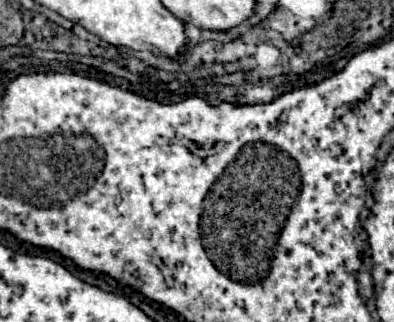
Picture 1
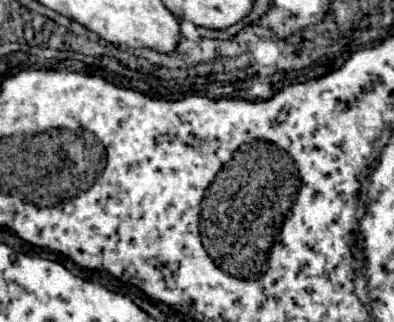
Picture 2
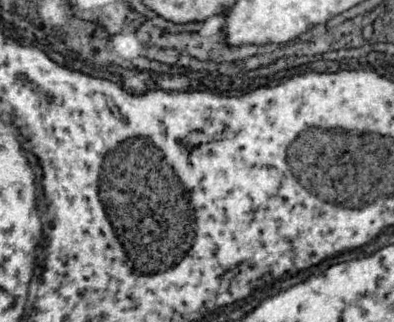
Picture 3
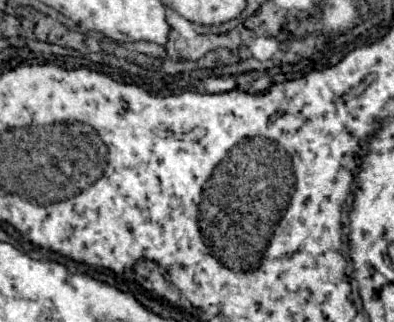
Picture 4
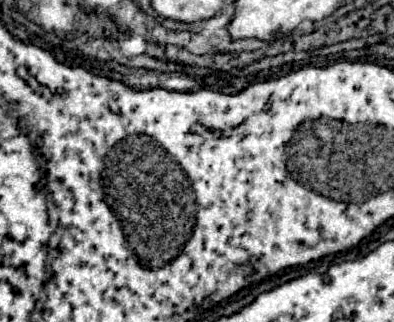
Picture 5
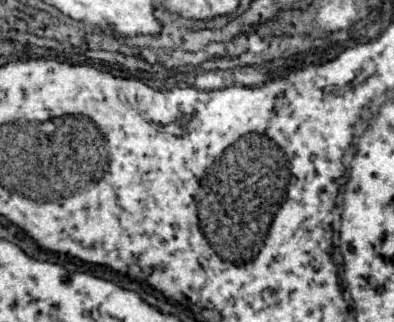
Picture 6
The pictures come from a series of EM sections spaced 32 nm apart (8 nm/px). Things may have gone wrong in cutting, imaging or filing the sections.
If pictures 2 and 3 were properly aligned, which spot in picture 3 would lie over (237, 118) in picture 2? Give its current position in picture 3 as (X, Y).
(157, 116)

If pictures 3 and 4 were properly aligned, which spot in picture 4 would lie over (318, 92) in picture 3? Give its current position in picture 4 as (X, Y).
(76, 90)

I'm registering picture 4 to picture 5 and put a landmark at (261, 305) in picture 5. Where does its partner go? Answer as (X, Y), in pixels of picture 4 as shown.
(132, 305)

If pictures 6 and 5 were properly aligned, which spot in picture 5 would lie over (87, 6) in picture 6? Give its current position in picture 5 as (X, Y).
(306, 6)

